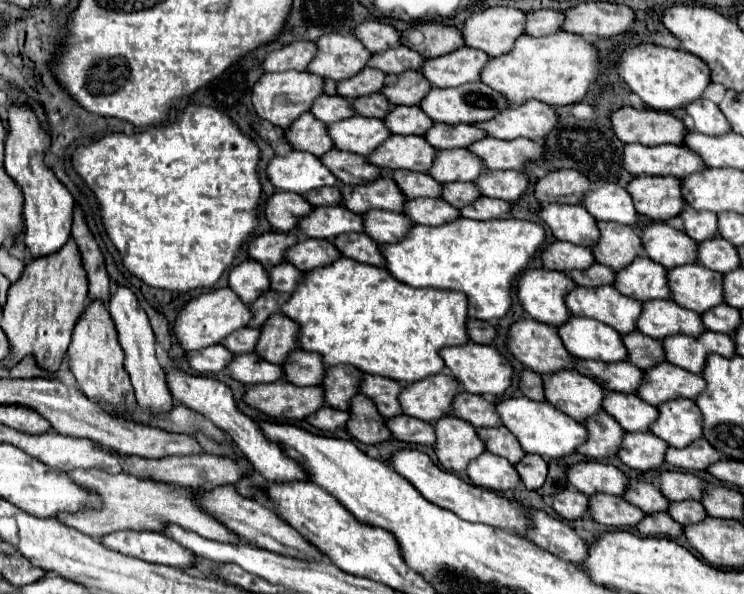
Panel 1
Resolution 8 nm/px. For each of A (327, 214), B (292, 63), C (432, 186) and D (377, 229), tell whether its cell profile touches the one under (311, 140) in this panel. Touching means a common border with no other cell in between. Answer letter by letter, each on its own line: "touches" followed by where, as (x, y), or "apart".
A: apart
B: apart
C: apart
D: apart

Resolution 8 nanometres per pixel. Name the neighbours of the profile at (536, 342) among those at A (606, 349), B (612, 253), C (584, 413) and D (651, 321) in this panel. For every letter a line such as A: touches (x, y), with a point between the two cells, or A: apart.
A: touches (564, 345)
B: apart
C: touches (558, 372)
D: apart

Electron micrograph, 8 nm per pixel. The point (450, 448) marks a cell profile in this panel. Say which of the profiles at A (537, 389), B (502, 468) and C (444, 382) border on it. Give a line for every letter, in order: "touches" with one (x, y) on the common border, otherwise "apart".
A: apart
B: touches (473, 459)
C: touches (442, 417)

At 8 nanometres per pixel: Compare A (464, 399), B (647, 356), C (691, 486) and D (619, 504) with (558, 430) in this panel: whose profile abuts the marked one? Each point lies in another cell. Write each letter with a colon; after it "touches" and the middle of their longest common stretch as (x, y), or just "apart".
A: touches (498, 413)
B: apart
C: apart
D: apart

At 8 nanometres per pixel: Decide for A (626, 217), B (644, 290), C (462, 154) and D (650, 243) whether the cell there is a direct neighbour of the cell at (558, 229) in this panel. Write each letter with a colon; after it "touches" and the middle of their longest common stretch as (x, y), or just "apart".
A: touches (590, 212)
B: apart
C: apart
D: apart

